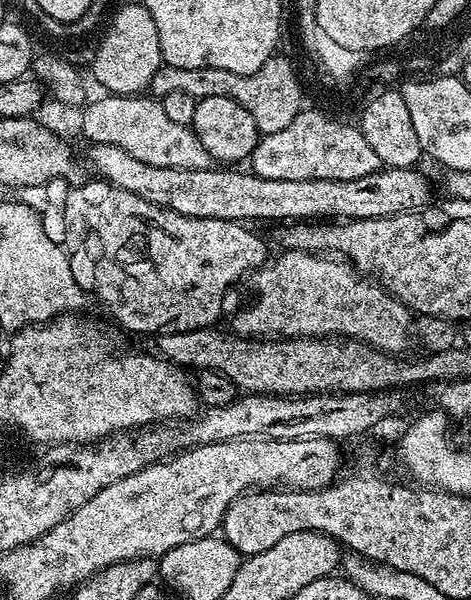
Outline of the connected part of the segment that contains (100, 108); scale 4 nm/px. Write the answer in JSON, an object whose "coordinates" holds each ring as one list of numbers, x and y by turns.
{"coordinates":[[102,95,99,101,91,100,83,111,81,136,91,137,89,140,96,145,120,147,120,151,128,151,128,155,140,159,140,163,148,163,152,167,209,169,212,165,193,128,171,123,168,115,164,115,161,100,150,95]]}

